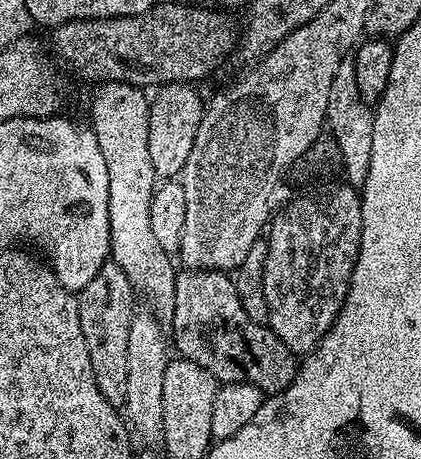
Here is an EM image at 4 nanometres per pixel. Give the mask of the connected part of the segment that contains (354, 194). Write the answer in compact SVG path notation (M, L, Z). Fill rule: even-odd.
M344 180L342 185L329 185L313 197L299 201L294 196L281 214L272 218L267 229L267 259L263 263L263 295L267 295L268 326L282 343L298 355L313 350L326 331L335 323L351 283L357 252L361 246L361 195Z

